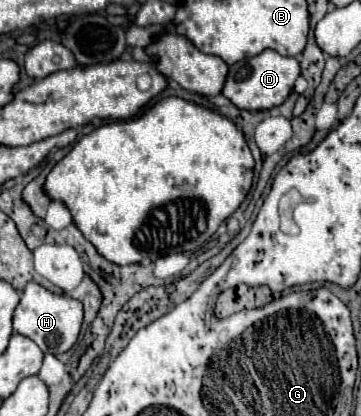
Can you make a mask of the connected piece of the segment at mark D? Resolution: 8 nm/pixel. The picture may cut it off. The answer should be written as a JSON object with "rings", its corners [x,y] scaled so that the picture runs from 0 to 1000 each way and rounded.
{"rings":[[[737,118],[720,132],[659,147],[637,161],[637,175],[632,175],[626,204],[615,214],[615,228],[626,228],[665,262],[687,262],[687,267],[753,262],[753,257],[781,252],[798,238],[825,180],[831,180],[825,142],[787,137],[770,123]]]}

